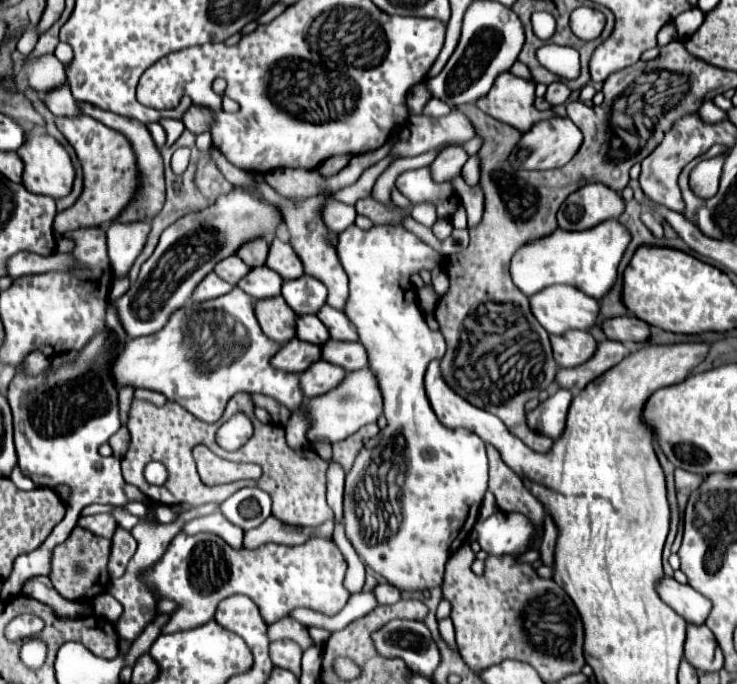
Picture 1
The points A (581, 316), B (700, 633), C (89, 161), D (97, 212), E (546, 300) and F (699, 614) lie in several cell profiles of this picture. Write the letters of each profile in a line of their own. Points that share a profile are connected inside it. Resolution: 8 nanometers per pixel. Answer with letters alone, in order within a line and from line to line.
A E
B
C D
F

